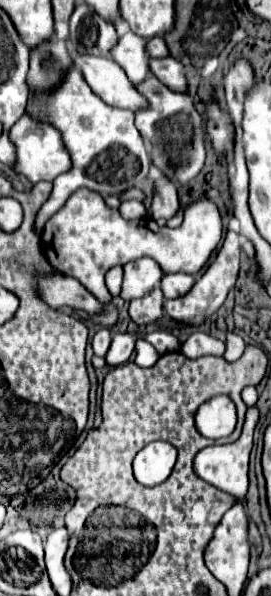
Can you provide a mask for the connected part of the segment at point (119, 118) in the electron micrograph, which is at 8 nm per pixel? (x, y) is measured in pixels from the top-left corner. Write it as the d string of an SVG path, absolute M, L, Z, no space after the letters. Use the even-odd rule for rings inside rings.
M75 66L71 68L71 74L67 74L67 82L63 82L51 98L29 98L27 112L33 112L33 118L51 122L57 130L61 130L73 160L73 168L55 178L49 200L37 212L37 234L41 234L47 218L55 214L75 190L89 188L101 194L119 194L127 188L139 186L147 178L151 158L139 130L135 128L135 114L131 110L107 106L99 96L95 96Z

